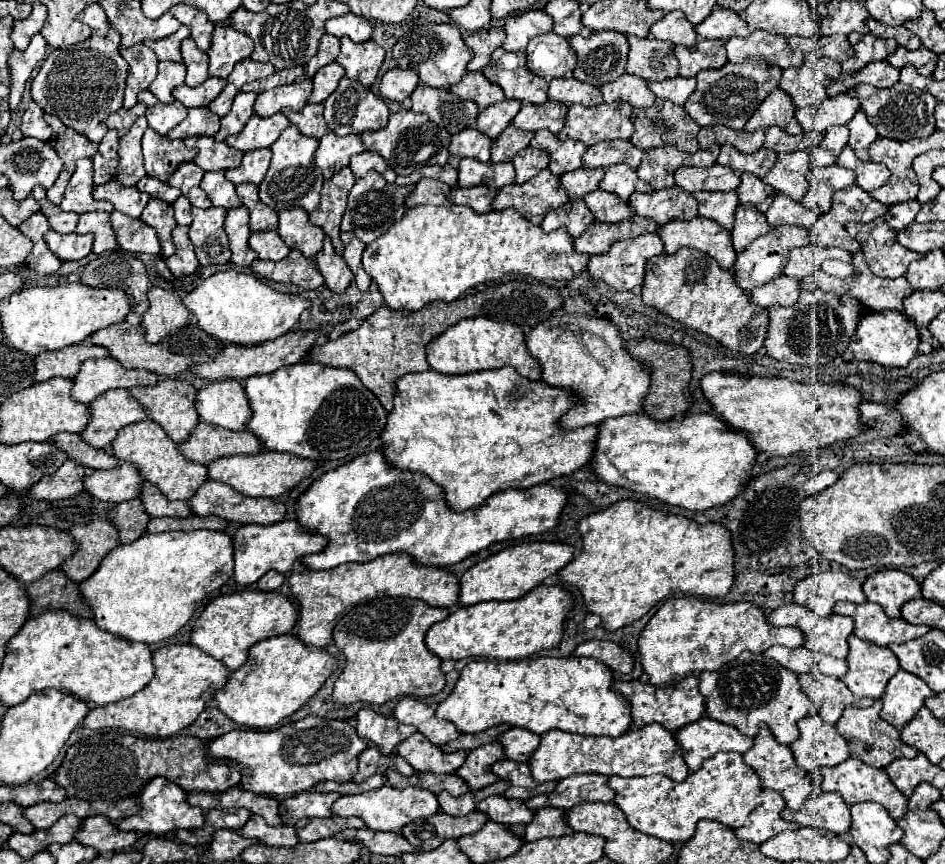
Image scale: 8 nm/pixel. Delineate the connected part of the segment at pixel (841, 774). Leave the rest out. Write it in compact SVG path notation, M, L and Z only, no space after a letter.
M850 757L848 761L836 765L836 767L822 767L820 769L824 781L822 781L822 791L836 791L842 793L844 801L848 805L854 803L862 803L862 801L876 801L880 805L884 805L888 809L888 813L898 821L906 815L906 807L908 807L908 797L902 795L894 783L888 779L884 769L874 769L870 765L866 765L864 761L858 761L856 757Z

